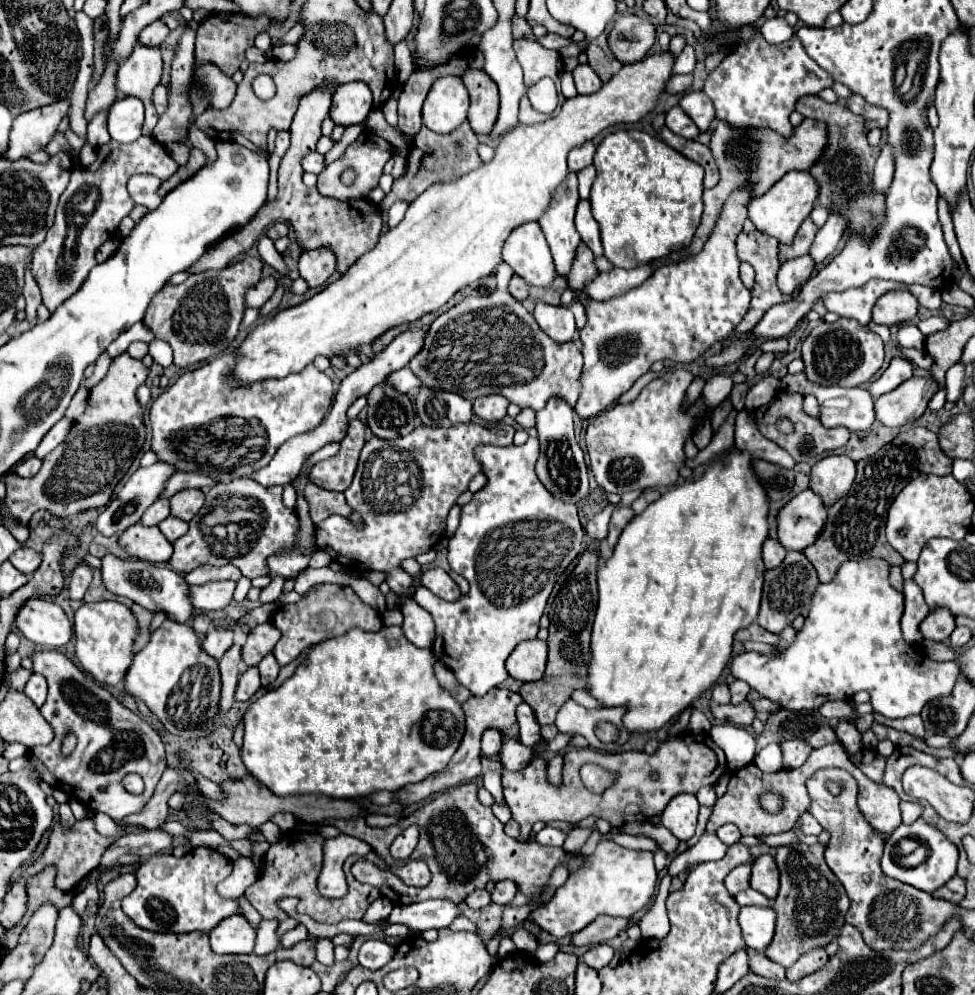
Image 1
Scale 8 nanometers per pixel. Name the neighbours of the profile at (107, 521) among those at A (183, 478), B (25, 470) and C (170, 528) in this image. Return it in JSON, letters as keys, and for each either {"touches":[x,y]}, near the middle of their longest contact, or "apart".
{"A":{"touches":[165,483]},"B":"apart","C":"apart"}

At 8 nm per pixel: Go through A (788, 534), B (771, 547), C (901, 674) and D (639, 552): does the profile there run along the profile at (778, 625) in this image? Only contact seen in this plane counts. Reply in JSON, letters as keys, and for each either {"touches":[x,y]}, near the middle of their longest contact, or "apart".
{"A":{"touches":[795,549]},"B":{"touches":[780,563]},"C":{"touches":[811,599]},"D":{"touches":[760,595]}}

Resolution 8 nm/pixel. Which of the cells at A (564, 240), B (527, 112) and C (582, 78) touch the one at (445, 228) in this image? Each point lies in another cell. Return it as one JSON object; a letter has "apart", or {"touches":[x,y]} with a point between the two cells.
{"A":{"touches":[552,195]},"B":{"touches":[534,123]},"C":{"touches":[593,92]}}

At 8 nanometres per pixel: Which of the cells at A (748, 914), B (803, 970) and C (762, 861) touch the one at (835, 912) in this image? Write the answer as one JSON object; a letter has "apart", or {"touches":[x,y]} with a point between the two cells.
{"A":{"touches":[774,928]},"B":{"touches":[804,954]},"C":{"touches":[778,877]}}

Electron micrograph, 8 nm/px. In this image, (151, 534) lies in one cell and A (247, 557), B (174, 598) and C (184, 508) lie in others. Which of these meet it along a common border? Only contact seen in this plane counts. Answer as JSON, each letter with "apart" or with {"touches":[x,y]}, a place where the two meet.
{"A":{"touches":[171,554]},"B":{"touches":[148,561]},"C":"apart"}

